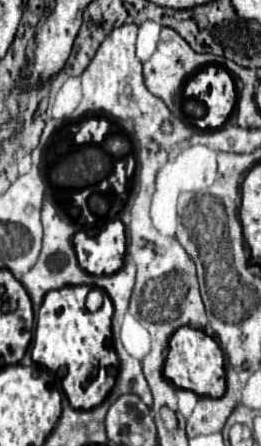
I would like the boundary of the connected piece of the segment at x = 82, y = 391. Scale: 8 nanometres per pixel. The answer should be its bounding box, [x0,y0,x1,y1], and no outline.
[31,285,119,409]

